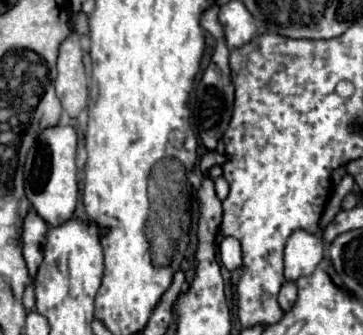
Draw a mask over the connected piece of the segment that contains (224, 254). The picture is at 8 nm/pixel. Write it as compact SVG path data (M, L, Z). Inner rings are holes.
M231 236L223 238L219 242L219 260L225 268L233 270L233 268L239 268L241 262L243 262L243 256L241 256L241 248L239 248L239 242Z

